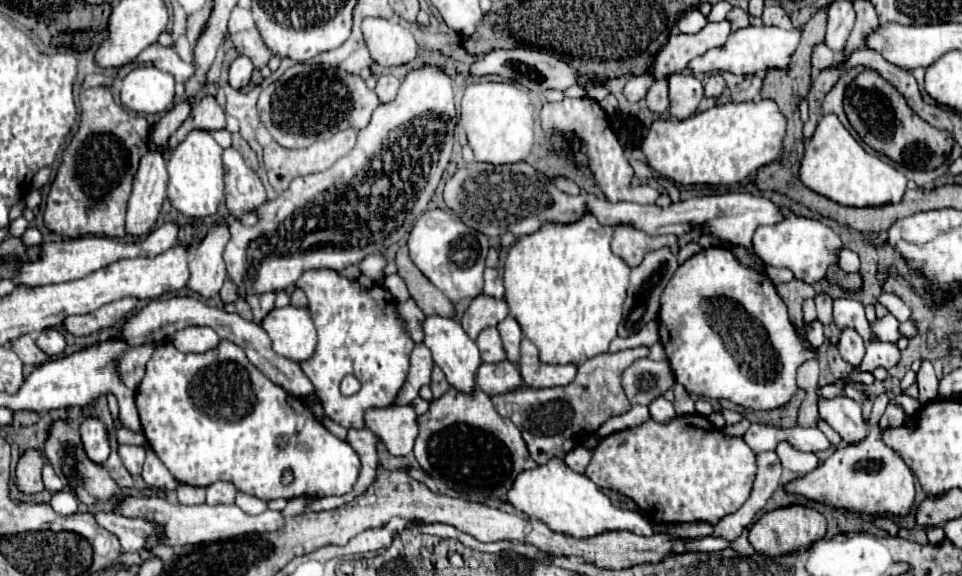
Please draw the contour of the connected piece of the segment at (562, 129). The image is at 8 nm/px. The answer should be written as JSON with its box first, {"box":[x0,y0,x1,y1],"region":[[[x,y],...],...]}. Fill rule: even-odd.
{"box":[542,99,660,205],"region":[[[564,99],[560,103],[546,103],[542,107],[542,129],[544,131],[556,131],[558,135],[566,133],[566,131],[574,131],[580,139],[582,139],[582,153],[590,159],[590,169],[596,177],[596,183],[600,185],[600,189],[604,191],[606,199],[616,203],[616,201],[634,201],[640,205],[652,205],[656,203],[656,199],[660,197],[660,193],[648,185],[640,185],[640,187],[630,187],[630,179],[634,175],[632,167],[628,165],[628,161],[622,155],[622,147],[616,139],[616,135],[612,133],[612,129],[604,115],[604,111],[600,109],[600,105],[594,99]]]}

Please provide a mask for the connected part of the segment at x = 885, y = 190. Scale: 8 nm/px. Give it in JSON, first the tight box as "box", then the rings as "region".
{"box":[800,113,906,207],"region":[[[834,113],[820,119],[814,135],[806,141],[800,161],[800,181],[812,191],[848,207],[876,207],[898,203],[906,189],[906,175],[864,151],[864,147],[844,129]]]}

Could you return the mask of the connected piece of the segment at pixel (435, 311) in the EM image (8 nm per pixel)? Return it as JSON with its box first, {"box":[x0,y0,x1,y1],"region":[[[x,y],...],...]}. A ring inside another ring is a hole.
{"box":[396,247,454,317],"region":[[[406,247],[398,249],[398,253],[396,253],[396,267],[398,267],[398,275],[408,285],[410,297],[424,311],[424,315],[442,315],[442,317],[452,317],[454,315],[454,305],[446,299],[446,295],[440,289],[436,289],[418,271],[418,267],[410,261]],[[430,305],[432,305],[432,311],[430,311]]]}

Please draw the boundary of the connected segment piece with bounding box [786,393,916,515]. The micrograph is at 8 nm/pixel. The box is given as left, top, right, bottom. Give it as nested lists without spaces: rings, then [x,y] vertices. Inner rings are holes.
[[[882,393],[874,401],[874,407],[870,413],[868,437],[860,443],[836,449],[810,475],[788,481],[786,489],[790,493],[798,493],[808,499],[822,501],[832,507],[850,509],[850,511],[862,511],[862,513],[870,513],[870,515],[884,515],[884,513],[906,515],[914,503],[914,493],[916,493],[914,475],[912,475],[910,467],[904,463],[904,459],[882,441],[882,431],[878,429],[878,419],[882,417],[886,407],[888,407],[888,395]]]

